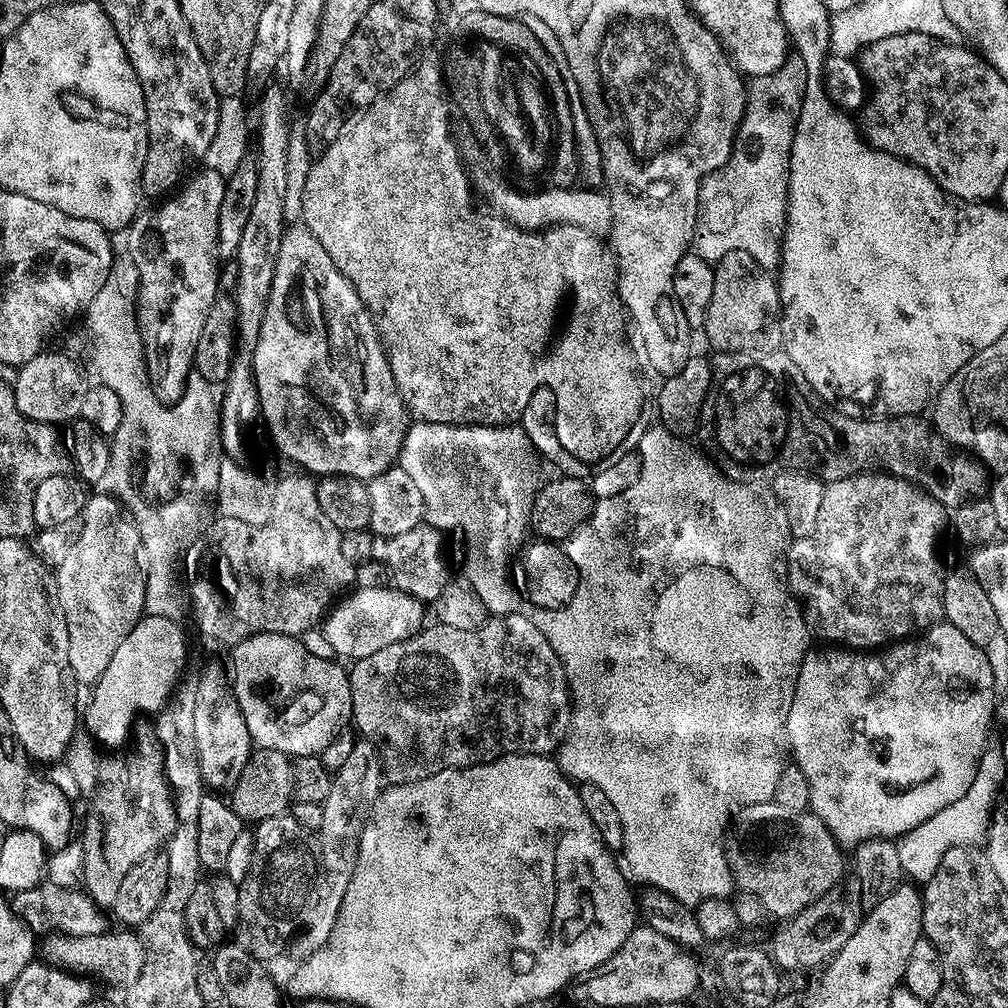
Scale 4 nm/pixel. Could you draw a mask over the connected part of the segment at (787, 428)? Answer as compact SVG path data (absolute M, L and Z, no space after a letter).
M782 350L774 352L716 352L710 360L712 366L712 385L704 405L700 411L700 422L698 425L699 447L710 457L713 464L731 480L738 480L741 484L759 485L760 480L771 482L778 474L783 472L810 472L813 476L819 476L825 482L841 480L847 476L857 476L859 472L886 472L893 476L901 476L912 484L919 484L924 491L930 493L936 501L943 504L945 509L955 509L958 504L965 504L967 500L983 497L990 488L990 472L985 465L976 459L975 455L967 451L952 447L943 436L937 436L931 423L923 415L913 414L911 416L889 416L887 418L865 418L864 416L845 416L843 412L836 411L818 394L812 392L812 387L802 378L802 370L790 362L790 358Z

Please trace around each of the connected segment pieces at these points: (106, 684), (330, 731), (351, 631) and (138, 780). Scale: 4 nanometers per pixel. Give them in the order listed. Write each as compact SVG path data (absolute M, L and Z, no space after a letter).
M144 614L126 638L118 642L118 650L114 650L114 658L110 658L102 678L91 685L92 697L88 700L88 709L82 712L83 727L84 724L88 727L87 735L97 745L122 747L139 712L157 714L173 699L172 687L179 682L184 659L188 656L188 644L180 626L170 618Z
M263 632L239 641L233 648L236 649L232 652L230 687L253 745L278 750L289 758L319 757L349 719L350 713L345 708L336 708L336 716L328 716L328 684L347 682L348 672L336 676L336 664L332 668L320 668L323 659L310 655L294 636L277 637L273 632Z
M391 586L356 588L342 600L325 615L322 631L326 634L330 646L334 646L337 657L348 662L361 660L377 650L382 650L382 646L390 646L394 642L410 638L415 632L419 632L425 623L425 605Z
M151 731L137 738L136 749L128 760L97 767L96 790L90 803L84 816L82 888L101 909L108 910L122 886L122 878L126 878L126 870L153 855L178 822L174 797L164 777L164 752Z

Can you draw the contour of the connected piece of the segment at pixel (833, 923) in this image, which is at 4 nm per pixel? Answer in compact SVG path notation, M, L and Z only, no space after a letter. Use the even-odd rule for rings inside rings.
M837 886L831 888L821 900L811 904L797 916L787 921L785 928L780 928L772 936L772 941L766 944L772 963L777 969L785 973L800 972L803 968L816 968L827 965L842 946L846 946L850 934L858 930L861 920L864 918L865 909L860 903L859 887L844 888ZM785 968L785 969L784 969Z

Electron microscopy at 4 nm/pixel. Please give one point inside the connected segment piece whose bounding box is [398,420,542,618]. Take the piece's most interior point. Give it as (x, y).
(483, 478)

